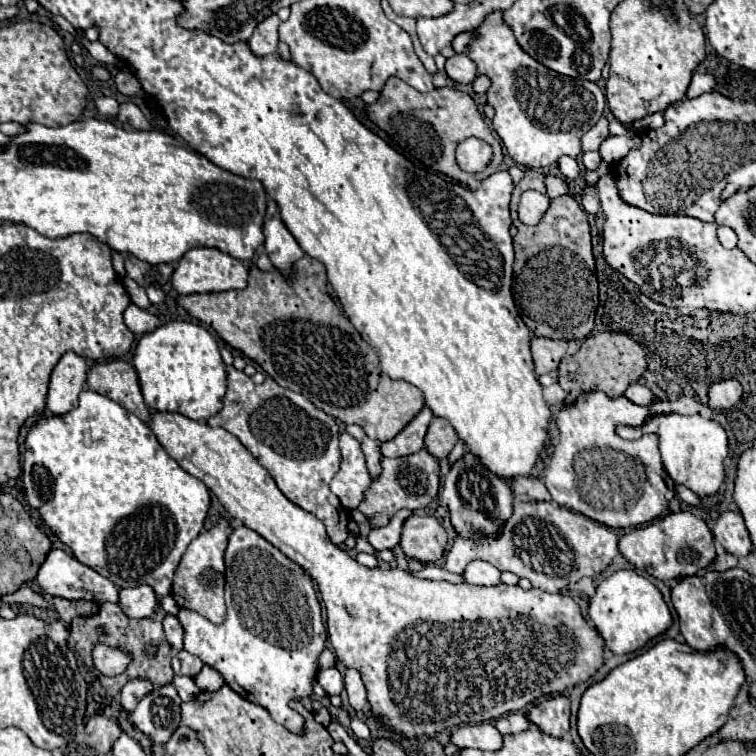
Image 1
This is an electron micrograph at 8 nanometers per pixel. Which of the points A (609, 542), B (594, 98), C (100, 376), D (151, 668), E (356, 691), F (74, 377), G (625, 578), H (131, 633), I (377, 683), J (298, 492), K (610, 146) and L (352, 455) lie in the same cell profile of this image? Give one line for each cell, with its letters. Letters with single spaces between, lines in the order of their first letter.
A
B
C
D H
E
F
G
I
J
K
L

